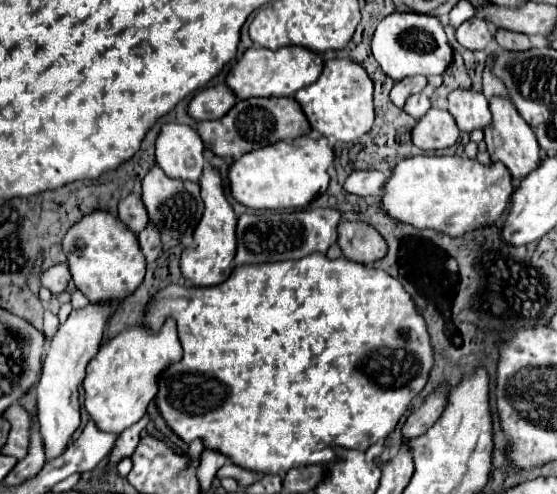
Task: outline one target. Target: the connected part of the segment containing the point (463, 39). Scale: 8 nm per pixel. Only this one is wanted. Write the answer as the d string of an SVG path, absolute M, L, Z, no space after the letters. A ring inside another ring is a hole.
M471 17L467 19L465 23L461 23L457 27L457 41L471 49L471 51L477 51L477 49L485 49L491 45L493 41L493 35L491 35L491 29L489 29L489 23L483 21L483 17Z

